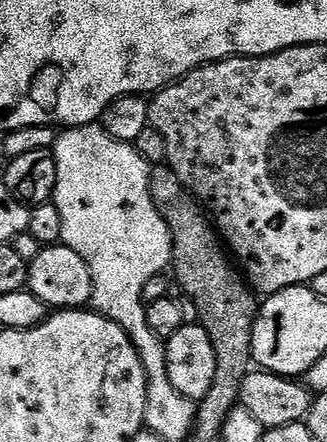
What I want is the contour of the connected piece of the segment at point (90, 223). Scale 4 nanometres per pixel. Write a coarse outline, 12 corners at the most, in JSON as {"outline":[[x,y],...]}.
{"outline":[[99,123],[50,149],[91,307],[164,388],[141,290],[172,263],[150,165]]}

